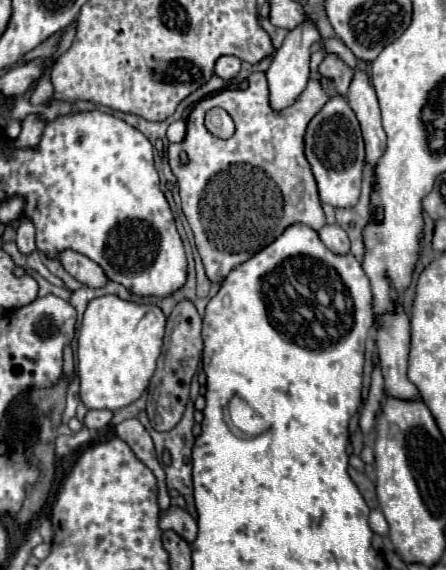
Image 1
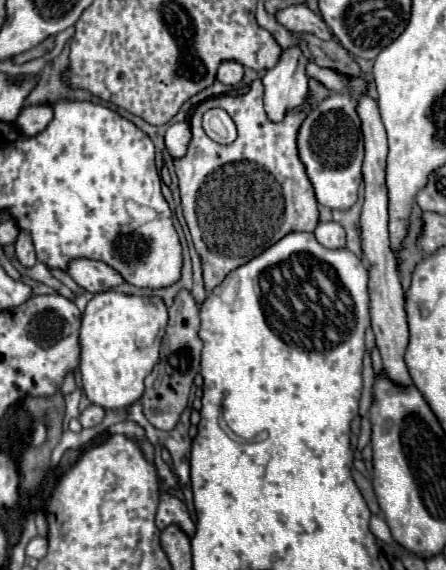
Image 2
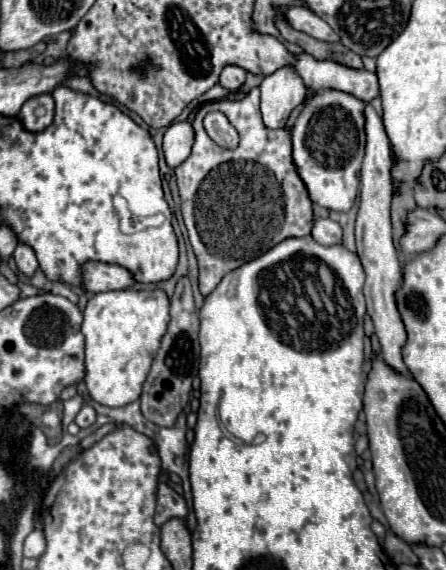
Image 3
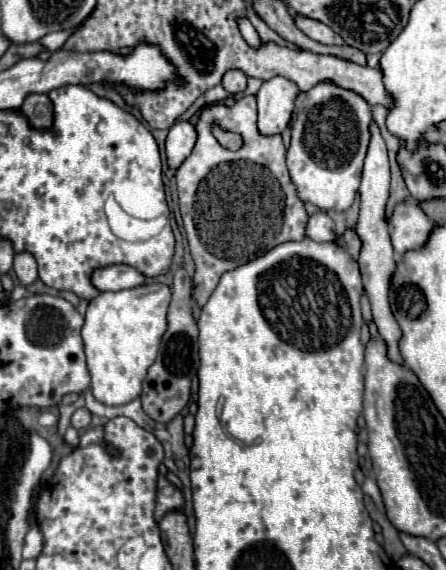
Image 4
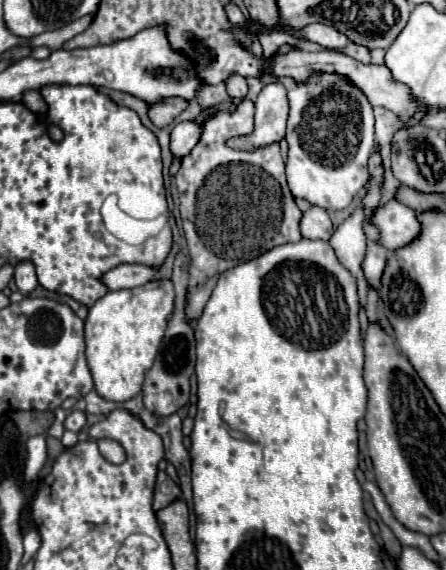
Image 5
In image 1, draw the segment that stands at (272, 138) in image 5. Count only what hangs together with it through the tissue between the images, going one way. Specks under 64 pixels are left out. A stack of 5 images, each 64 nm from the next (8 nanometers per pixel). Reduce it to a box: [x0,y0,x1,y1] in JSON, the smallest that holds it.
[206,16,322,138]

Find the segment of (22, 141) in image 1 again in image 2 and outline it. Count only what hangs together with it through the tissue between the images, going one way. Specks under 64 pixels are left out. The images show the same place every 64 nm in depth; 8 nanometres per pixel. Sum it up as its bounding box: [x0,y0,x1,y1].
[16,104,52,138]

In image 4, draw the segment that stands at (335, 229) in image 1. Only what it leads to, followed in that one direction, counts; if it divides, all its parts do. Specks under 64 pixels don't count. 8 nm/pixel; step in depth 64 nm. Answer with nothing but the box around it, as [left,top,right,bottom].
[306,212,338,242]

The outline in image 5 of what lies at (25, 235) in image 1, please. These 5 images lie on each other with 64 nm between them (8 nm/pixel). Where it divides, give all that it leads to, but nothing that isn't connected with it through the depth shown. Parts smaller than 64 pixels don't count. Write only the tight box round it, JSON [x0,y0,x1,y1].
[14,260,38,294]

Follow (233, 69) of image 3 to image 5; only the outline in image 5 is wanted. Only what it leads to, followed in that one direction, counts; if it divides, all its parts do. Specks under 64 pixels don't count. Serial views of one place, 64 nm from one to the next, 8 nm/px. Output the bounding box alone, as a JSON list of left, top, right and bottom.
[226,74,248,100]

